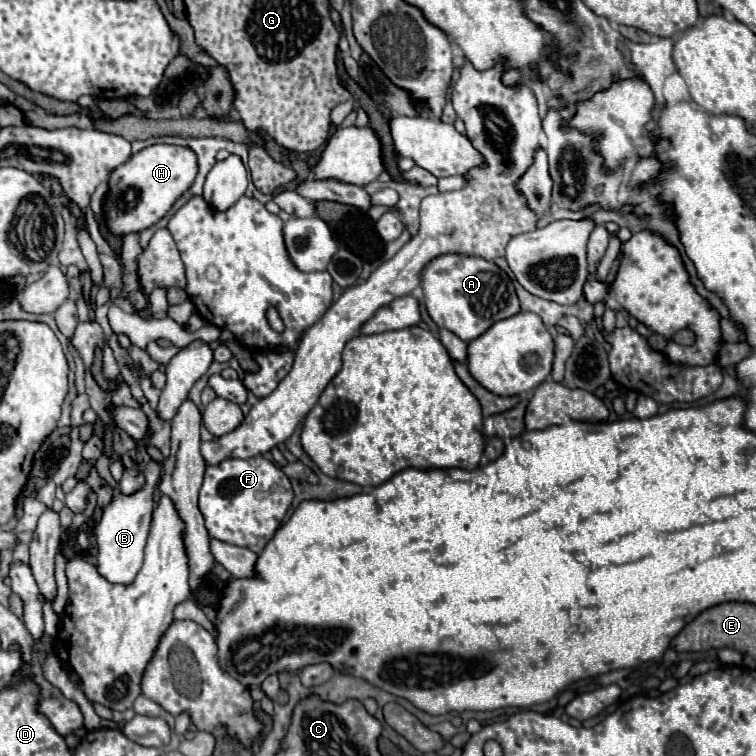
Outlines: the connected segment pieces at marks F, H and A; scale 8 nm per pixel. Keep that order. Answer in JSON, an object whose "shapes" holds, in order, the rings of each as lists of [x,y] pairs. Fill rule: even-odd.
{"shapes":[[[[261,455],[249,459],[223,459],[217,465],[207,465],[199,489],[199,511],[209,535],[231,545],[247,547],[255,553],[261,553],[269,543],[291,501],[291,481],[279,465]]],[[[151,145],[135,153],[129,161],[113,169],[109,193],[105,197],[105,215],[113,235],[127,235],[155,225],[167,215],[173,203],[193,185],[197,175],[197,155],[181,145]]],[[[453,253],[441,255],[423,269],[421,283],[425,291],[423,301],[431,319],[439,327],[455,333],[465,343],[471,343],[483,335],[493,323],[513,317],[521,311],[515,285],[509,275],[503,273],[495,263],[481,257],[465,257]]]]}

